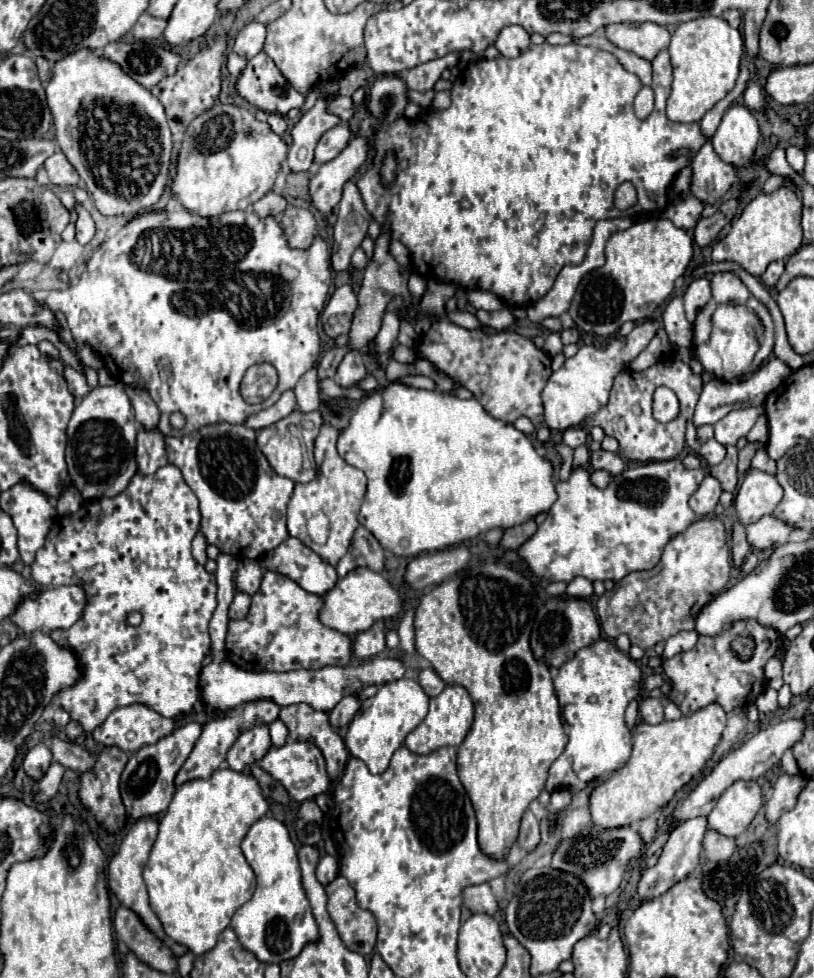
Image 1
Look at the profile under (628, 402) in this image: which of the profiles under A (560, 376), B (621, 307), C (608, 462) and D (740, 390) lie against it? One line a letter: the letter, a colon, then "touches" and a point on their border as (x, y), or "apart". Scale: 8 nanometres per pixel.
A: touches (609, 395)
B: apart
C: touches (622, 458)
D: touches (697, 401)

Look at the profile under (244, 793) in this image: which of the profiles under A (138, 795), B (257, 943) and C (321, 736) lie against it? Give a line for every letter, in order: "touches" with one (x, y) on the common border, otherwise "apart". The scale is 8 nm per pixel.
A: touches (169, 802)
B: touches (249, 865)
C: apart

